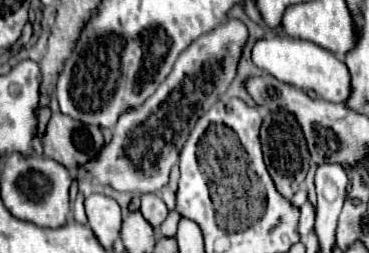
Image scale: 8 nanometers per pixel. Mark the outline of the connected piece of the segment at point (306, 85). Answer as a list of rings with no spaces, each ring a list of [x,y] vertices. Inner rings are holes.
[[[275,35],[271,39],[257,41],[253,47],[253,61],[257,67],[271,73],[275,79],[283,83],[291,83],[305,91],[311,89],[319,97],[331,103],[345,103],[345,99],[349,99],[349,91],[353,91],[349,69],[337,55],[333,55],[331,51],[325,51],[323,47],[317,47],[315,43],[309,43],[297,37]]]

